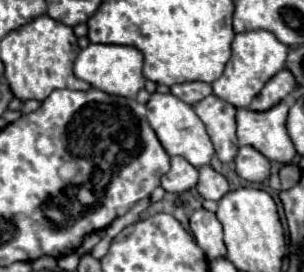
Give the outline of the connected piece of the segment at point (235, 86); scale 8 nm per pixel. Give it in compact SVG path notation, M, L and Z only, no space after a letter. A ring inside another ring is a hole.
M265 30L235 34L231 42L231 58L225 64L223 76L211 84L213 94L233 104L235 108L247 108L249 102L261 92L265 82L285 68L285 58L287 58L287 46L277 42L277 38Z

